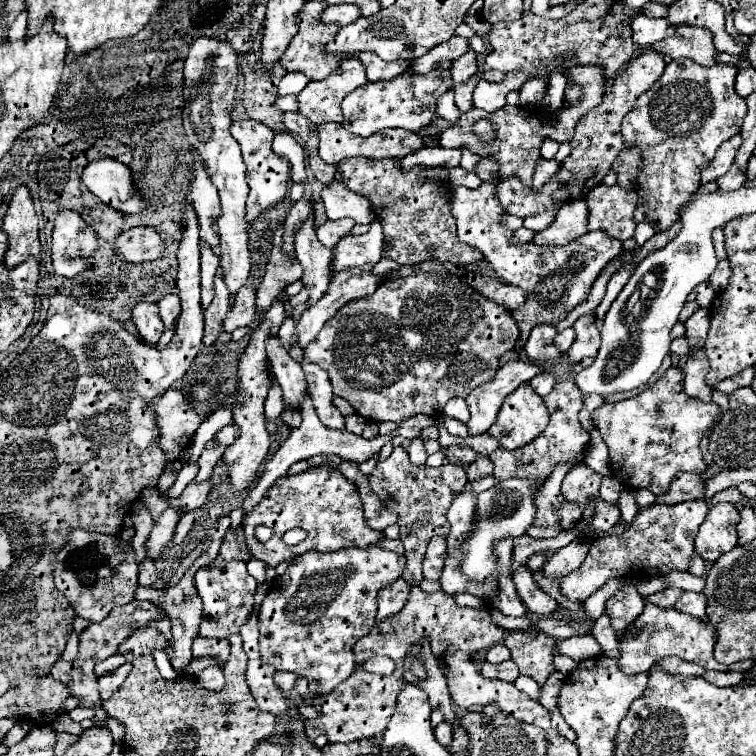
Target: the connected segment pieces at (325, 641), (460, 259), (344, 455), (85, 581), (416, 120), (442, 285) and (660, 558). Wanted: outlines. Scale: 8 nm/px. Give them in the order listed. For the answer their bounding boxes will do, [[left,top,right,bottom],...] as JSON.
[[260,546,402,694],[338,158,482,266],[242,396,392,514],[54,530,138,622],[340,68,454,136],[304,274,518,422],[562,502,708,600]]

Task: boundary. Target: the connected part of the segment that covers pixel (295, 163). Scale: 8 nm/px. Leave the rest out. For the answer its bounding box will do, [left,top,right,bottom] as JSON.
[272,132,306,182]

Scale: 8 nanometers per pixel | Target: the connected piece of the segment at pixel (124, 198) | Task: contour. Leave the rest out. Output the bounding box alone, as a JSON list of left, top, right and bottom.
[82,158,148,214]

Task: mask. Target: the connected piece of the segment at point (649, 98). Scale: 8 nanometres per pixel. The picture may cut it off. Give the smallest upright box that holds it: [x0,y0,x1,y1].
[622,58,746,232]

